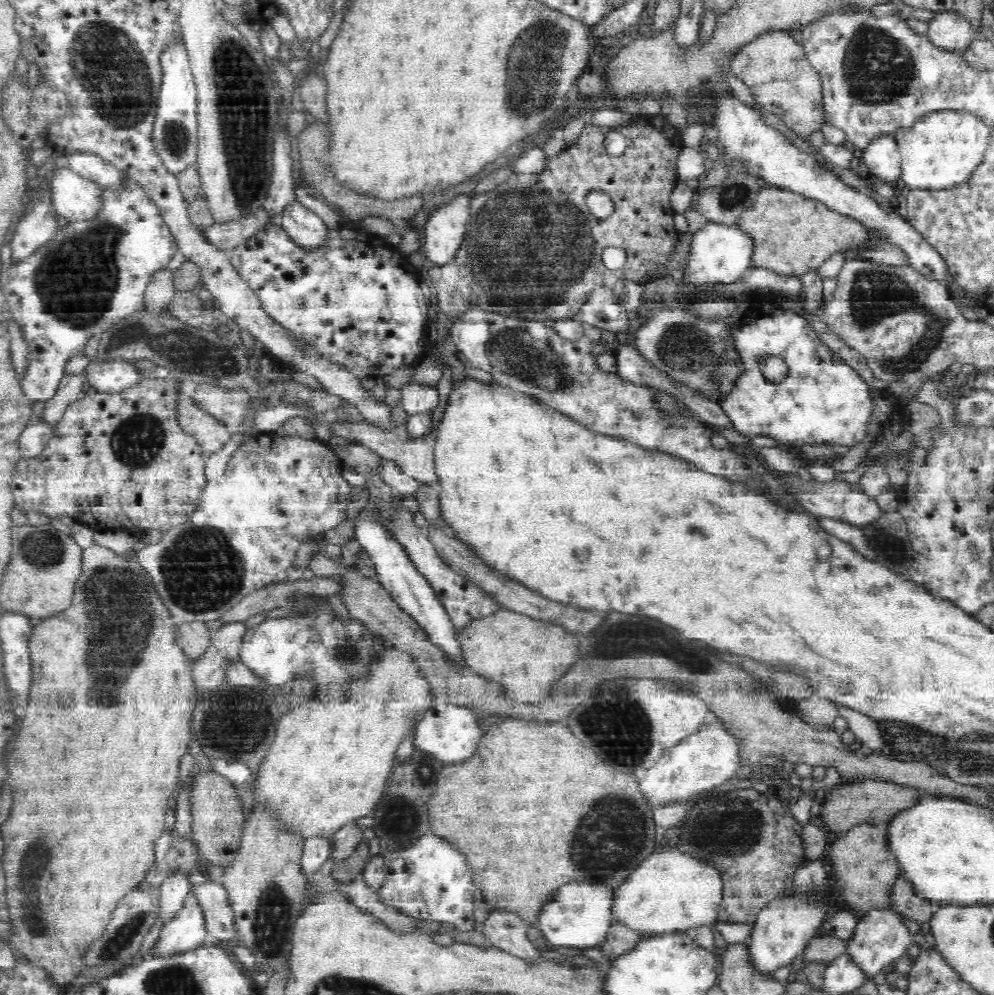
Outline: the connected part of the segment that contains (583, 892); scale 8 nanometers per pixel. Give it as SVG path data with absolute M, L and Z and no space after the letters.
M570 882L556 890L554 898L536 916L536 926L548 944L578 947L580 949L598 944L606 938L613 920L613 904L618 885L607 882Z

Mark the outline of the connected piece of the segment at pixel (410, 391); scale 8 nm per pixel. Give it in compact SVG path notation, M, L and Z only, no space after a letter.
M411 379L401 390L401 402L408 415L435 408L440 400L436 384L426 384L423 380Z

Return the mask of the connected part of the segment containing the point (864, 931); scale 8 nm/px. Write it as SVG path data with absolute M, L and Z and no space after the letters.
M872 908L857 922L854 936L847 941L847 949L868 977L880 973L884 966L902 958L915 942L908 926L904 925L904 920L905 917L895 910Z

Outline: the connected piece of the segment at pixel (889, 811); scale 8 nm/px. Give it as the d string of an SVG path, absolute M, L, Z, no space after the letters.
M867 780L862 782L841 782L841 784L824 801L823 820L827 825L827 830L835 832L845 832L862 821L892 821L896 815L903 810L912 808L922 800L926 793L920 787L912 785L898 784L892 781Z

